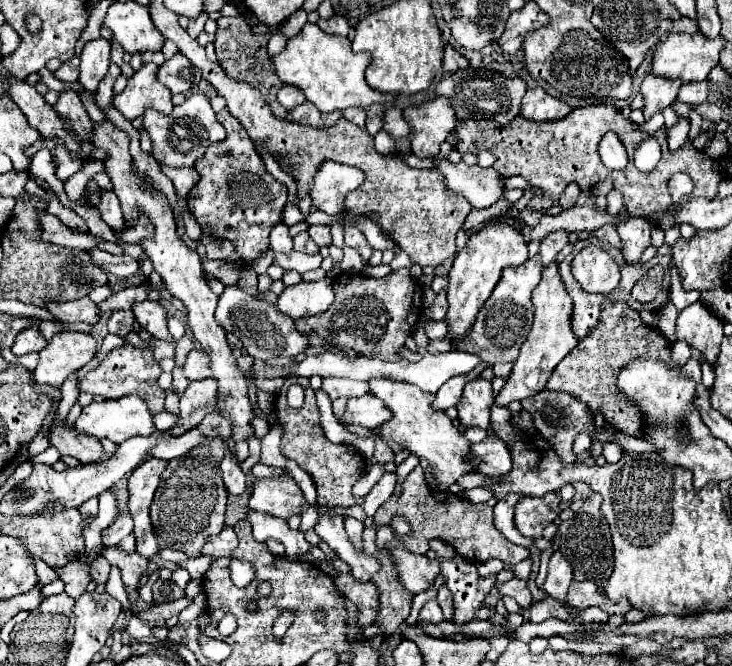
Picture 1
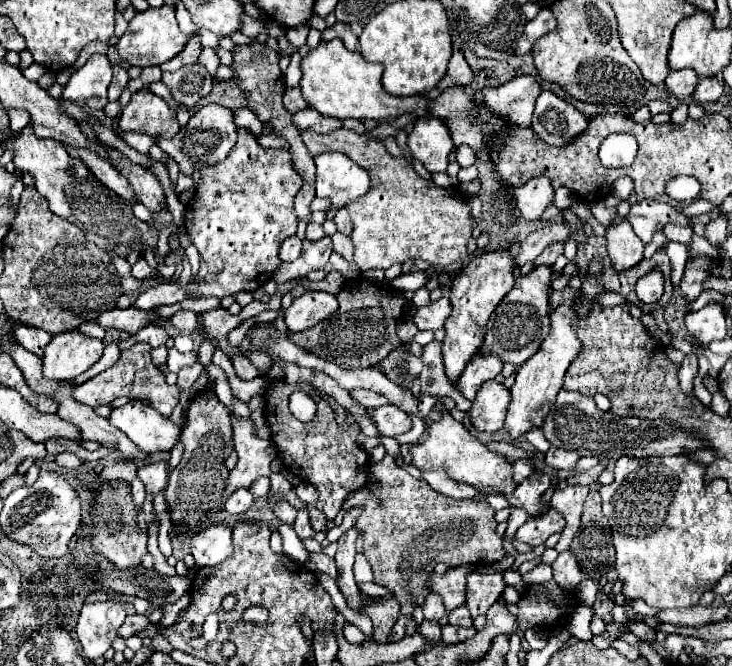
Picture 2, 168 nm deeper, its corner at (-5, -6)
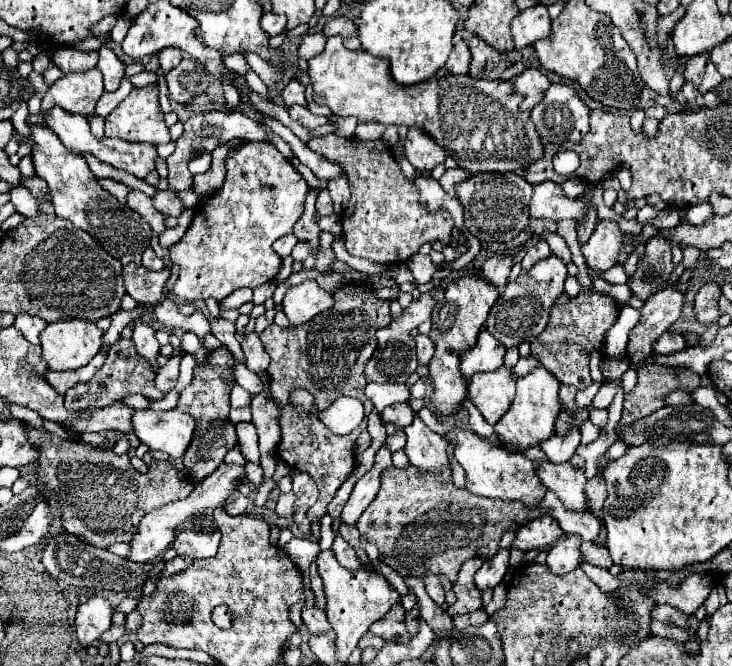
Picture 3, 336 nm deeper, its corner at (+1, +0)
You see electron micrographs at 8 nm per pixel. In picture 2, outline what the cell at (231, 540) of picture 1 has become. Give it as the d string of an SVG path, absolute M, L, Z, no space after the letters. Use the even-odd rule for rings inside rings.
M209 525L189 539L189 547L191 547L191 555L197 567L217 565L233 555L231 527Z

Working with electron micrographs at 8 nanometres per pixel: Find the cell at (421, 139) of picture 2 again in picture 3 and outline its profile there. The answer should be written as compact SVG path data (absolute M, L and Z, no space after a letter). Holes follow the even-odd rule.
M411 127L407 139L403 141L405 155L417 171L431 171L435 165L447 159L445 149L435 143L435 139L419 127Z

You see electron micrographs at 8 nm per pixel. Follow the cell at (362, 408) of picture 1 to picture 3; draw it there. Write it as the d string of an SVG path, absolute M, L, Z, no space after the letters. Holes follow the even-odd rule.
M397 403L393 407L385 407L381 411L381 419L383 419L383 423L393 423L397 429L403 429L403 427L411 425L413 409L409 407L409 403Z

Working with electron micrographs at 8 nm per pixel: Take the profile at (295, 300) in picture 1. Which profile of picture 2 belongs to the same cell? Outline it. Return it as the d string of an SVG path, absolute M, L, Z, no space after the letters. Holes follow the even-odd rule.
M305 291L301 297L293 299L291 307L285 311L285 323L291 333L305 331L317 325L321 319L329 317L337 309L337 299L325 291Z

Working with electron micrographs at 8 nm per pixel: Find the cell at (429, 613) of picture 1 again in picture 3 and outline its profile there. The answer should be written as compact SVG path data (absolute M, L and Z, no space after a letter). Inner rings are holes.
M429 575L425 577L425 589L429 593L429 597L437 603L437 605L443 605L445 603L445 591L437 579L437 575Z

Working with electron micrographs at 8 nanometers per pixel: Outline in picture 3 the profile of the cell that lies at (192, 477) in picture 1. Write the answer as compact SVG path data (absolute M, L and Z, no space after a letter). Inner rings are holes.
M225 345L213 351L213 357L209 363L197 365L195 375L189 387L181 391L177 409L183 413L189 413L195 419L195 433L193 441L189 443L187 451L183 453L183 471L189 475L189 481L193 485L199 485L205 477L209 477L221 463L223 457L233 445L237 443L235 427L229 421L229 387L227 381L233 381L233 375L229 373L229 361L233 361L233 355Z

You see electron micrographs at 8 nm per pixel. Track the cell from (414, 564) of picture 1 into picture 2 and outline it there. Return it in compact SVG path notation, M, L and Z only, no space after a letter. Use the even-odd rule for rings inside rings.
M461 565L457 569L447 569L447 573L431 577L431 591L439 593L445 601L445 609L453 611L455 607L465 605L465 585L467 575L471 575L471 565Z

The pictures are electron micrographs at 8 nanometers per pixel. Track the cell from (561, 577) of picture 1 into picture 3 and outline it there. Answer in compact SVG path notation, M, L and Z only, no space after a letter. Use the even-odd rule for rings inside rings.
M569 535L567 539L561 539L559 543L555 543L555 547L547 553L547 567L555 573L555 575L565 575L573 569L579 567L579 551L581 539L577 535Z

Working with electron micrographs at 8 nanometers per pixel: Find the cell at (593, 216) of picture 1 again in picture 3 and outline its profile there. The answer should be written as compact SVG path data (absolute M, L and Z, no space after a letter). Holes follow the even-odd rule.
M507 255L507 257L491 257L483 263L481 267L481 275L495 283L497 287L503 287L509 279L509 273L511 273L511 267L513 267L513 255Z

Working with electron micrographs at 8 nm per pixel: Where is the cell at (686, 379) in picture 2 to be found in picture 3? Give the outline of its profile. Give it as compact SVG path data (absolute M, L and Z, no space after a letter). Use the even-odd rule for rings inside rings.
M663 333L657 339L653 351L659 353L659 355L675 355L675 353L683 351L685 347L687 347L687 343L685 343L683 335L679 335L679 333Z

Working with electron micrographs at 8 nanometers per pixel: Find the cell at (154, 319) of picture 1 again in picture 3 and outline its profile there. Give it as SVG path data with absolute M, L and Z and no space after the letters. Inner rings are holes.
M135 323L133 341L135 341L135 347L137 347L139 355L143 355L157 369L157 361L155 359L159 355L159 343L157 343L155 329L145 325L145 323Z

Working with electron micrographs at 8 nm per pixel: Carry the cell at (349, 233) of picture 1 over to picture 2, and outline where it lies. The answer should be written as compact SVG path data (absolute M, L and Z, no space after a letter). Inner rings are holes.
M349 129L331 131L327 135L303 131L301 137L311 155L339 151L363 167L371 177L369 191L347 205L353 221L353 257L361 271L389 269L409 259L423 259L441 269L467 259L467 241L471 237L469 203L459 189L437 187L433 181L419 177L403 157L391 157L381 141Z

